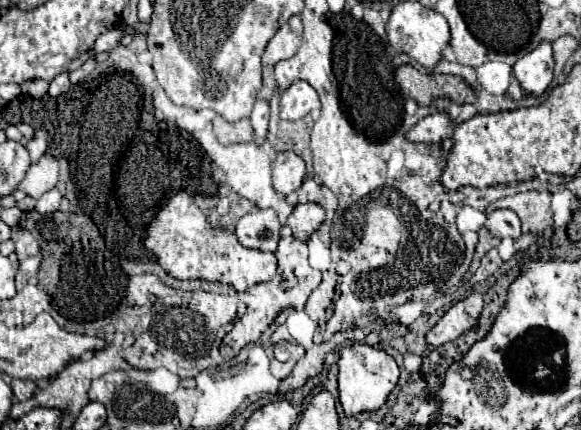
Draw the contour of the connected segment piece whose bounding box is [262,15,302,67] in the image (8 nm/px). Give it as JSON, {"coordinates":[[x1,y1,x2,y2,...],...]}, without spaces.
{"coordinates":[[290,17,288,23,284,23,278,33,272,37,268,43,264,55,262,55,262,65,264,67,274,67,282,59,290,59,296,49,300,47,302,41,302,21,300,17]]}

